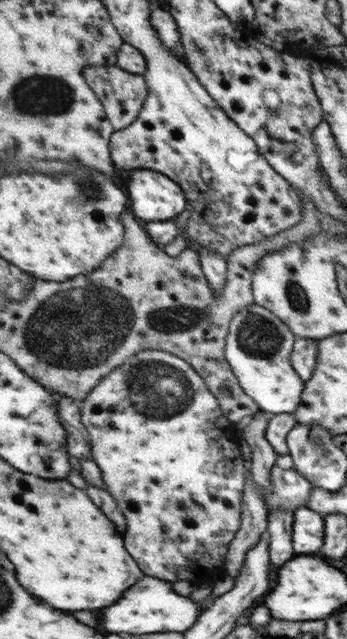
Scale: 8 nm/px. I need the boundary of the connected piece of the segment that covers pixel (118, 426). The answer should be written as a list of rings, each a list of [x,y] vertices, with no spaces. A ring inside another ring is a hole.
[[[145,350],[128,358],[127,362],[116,370],[112,370],[100,380],[94,390],[90,390],[88,398],[80,402],[81,423],[89,432],[91,442],[91,458],[101,470],[105,490],[115,497],[119,503],[119,510],[123,511],[127,519],[127,528],[123,538],[126,540],[127,550],[131,553],[143,570],[143,575],[172,584],[177,581],[187,581],[195,587],[202,583],[211,583],[219,580],[225,574],[225,561],[230,552],[230,544],[239,532],[240,526],[240,500],[244,494],[244,458],[238,450],[236,436],[230,436],[232,424],[224,422],[222,409],[217,398],[210,392],[206,381],[195,372],[191,363],[161,350]]]

